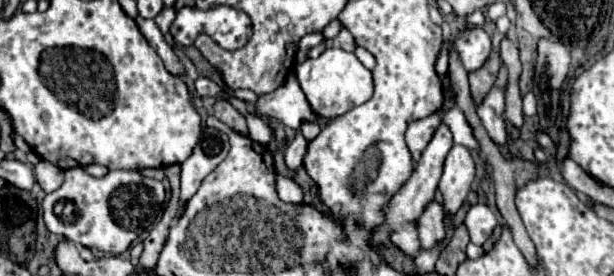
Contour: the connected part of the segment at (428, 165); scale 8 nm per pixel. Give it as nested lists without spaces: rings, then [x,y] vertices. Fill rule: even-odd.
[[[441,124],[435,130],[429,146],[423,150],[423,154],[421,154],[413,174],[409,176],[409,180],[383,206],[385,222],[381,226],[389,230],[391,242],[409,258],[417,258],[417,252],[421,252],[421,242],[417,240],[417,216],[421,216],[421,212],[425,212],[425,204],[429,204],[429,200],[435,200],[435,190],[437,190],[439,180],[441,180],[443,162],[445,162],[445,156],[449,154],[449,150],[451,150],[451,146],[453,146],[451,130],[449,130],[447,124]]]

